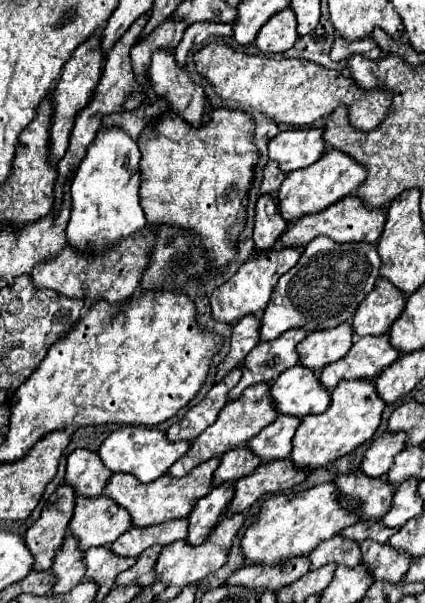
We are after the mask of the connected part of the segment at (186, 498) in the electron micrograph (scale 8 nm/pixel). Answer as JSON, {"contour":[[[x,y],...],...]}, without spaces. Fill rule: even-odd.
{"contour":[[[212,457],[208,459],[206,463],[200,463],[196,469],[192,469],[190,473],[186,473],[184,477],[180,479],[174,479],[170,475],[164,475],[164,477],[158,477],[156,481],[148,483],[148,485],[140,485],[136,481],[136,477],[128,477],[126,473],[118,473],[118,475],[112,475],[108,485],[106,485],[106,497],[114,499],[118,505],[122,505],[130,517],[132,517],[132,527],[150,527],[150,525],[158,525],[158,523],[164,523],[164,521],[172,521],[172,519],[182,519],[182,517],[188,517],[188,513],[192,511],[192,505],[208,495],[212,491],[212,475],[216,471],[220,463],[220,457]]]}

